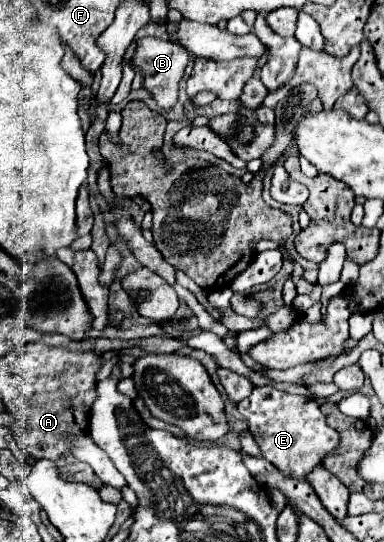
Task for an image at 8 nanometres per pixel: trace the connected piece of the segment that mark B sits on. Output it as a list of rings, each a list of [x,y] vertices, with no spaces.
[[[156,37],[138,39],[136,45],[138,47],[136,47],[134,57],[130,59],[130,67],[136,73],[144,75],[142,87],[146,91],[150,91],[150,95],[156,99],[156,103],[162,109],[166,109],[166,111],[174,109],[174,105],[176,105],[176,85],[180,83],[180,79],[184,75],[190,53],[182,45],[176,45],[176,43],[170,43],[170,41],[164,41],[164,39],[156,39]]]

